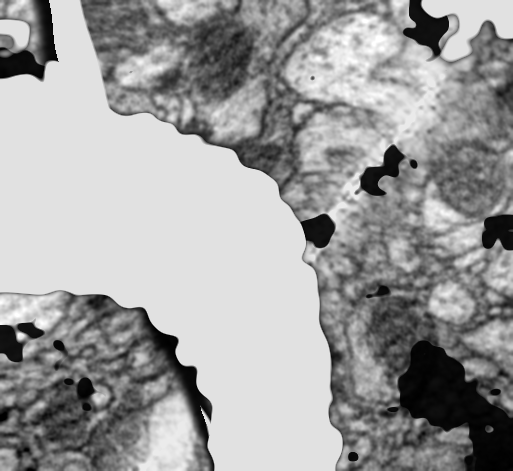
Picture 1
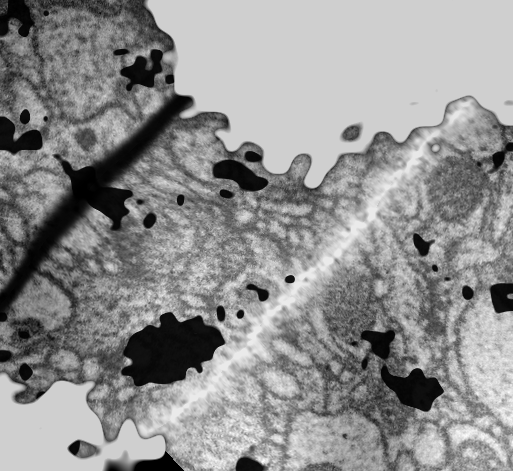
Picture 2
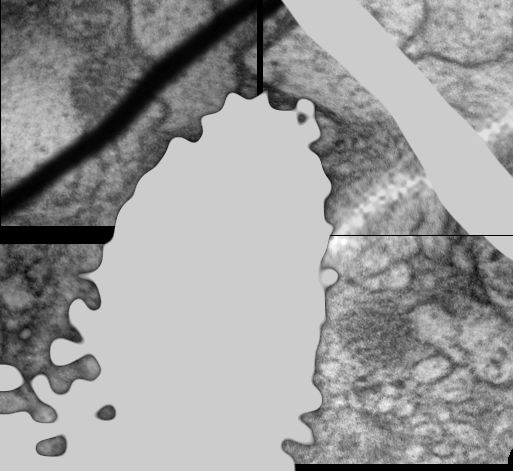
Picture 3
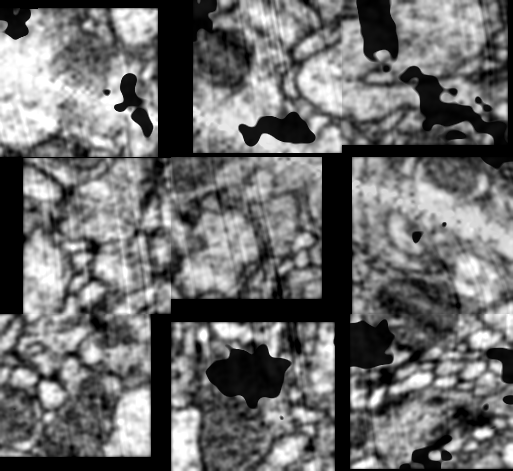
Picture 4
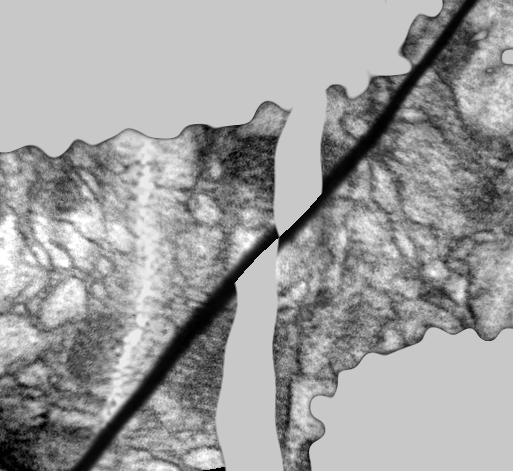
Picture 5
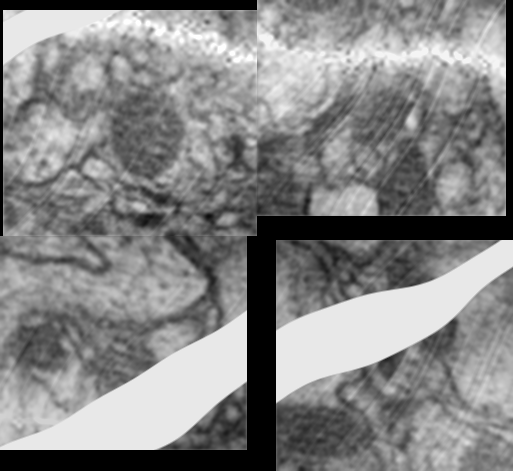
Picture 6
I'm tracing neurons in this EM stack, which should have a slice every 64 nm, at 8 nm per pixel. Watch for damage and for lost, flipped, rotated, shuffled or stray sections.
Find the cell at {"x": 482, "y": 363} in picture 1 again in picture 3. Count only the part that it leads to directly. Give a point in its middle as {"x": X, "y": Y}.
{"x": 429, "y": 371}

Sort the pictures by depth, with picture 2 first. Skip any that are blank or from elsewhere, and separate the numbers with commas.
2, 3, 6, 5, 4, 1

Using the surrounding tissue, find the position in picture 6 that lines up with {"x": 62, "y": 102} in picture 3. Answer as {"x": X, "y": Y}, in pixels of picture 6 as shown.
{"x": 465, "y": 346}

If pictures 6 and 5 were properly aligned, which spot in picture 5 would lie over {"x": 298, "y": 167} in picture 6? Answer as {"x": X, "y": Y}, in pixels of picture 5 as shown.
{"x": 281, "y": 361}

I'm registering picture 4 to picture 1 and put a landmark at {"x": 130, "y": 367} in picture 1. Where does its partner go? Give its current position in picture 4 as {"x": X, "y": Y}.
{"x": 84, "y": 364}

